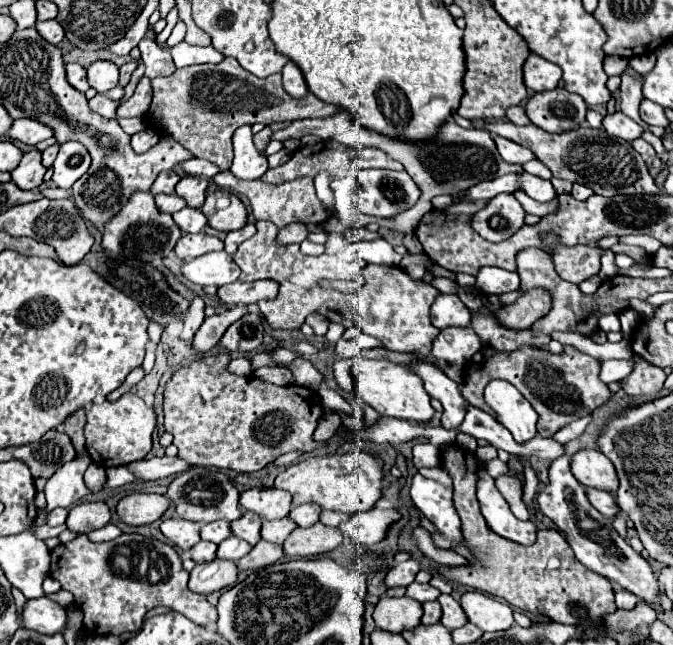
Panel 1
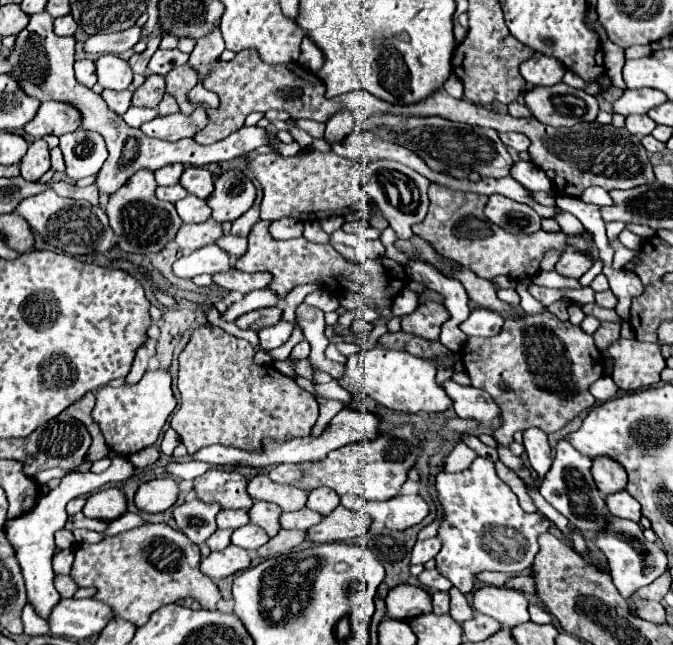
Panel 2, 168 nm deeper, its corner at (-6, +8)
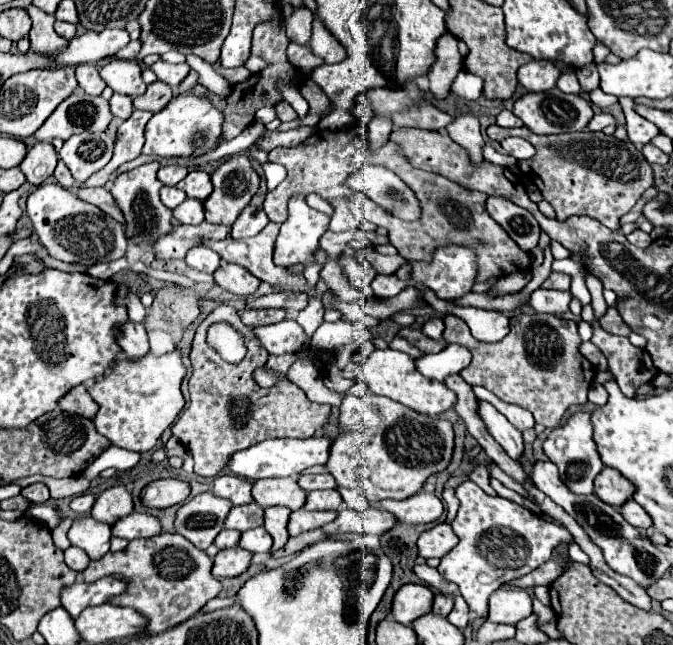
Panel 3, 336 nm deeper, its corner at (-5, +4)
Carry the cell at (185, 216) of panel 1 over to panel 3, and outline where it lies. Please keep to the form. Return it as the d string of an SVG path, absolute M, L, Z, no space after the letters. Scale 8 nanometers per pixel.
M186 198L172 212L174 212L174 218L180 224L200 224L200 222L204 222L204 206L202 206L200 200L194 200L194 198Z

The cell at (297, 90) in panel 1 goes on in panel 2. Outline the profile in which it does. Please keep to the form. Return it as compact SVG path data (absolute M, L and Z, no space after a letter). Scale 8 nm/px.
M305 36L305 38L303 38L299 62L301 62L305 68L309 68L311 72L317 72L317 70L323 66L323 62L325 62L323 52L319 50L319 46L317 46L309 36Z

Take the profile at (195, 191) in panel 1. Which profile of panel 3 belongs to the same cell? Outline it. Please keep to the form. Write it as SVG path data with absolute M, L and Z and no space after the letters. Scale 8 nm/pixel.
M190 170L184 180L178 182L178 186L196 200L206 200L212 194L212 182L210 174L204 170Z

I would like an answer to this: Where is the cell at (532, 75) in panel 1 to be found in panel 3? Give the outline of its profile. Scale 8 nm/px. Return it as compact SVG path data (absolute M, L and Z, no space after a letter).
M532 60L518 68L518 82L528 92L552 90L560 78L560 70L550 60Z

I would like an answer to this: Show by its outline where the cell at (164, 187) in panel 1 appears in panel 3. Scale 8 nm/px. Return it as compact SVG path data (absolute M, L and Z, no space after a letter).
M162 166L158 170L158 180L164 186L176 186L186 174L188 174L188 168L182 168L182 166Z

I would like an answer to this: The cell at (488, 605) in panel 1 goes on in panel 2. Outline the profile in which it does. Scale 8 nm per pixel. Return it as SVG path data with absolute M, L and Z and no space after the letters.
M483 586L475 590L473 594L473 608L481 614L487 614L501 622L507 628L513 628L517 624L529 622L527 612L527 598L513 588L497 588L497 586Z

